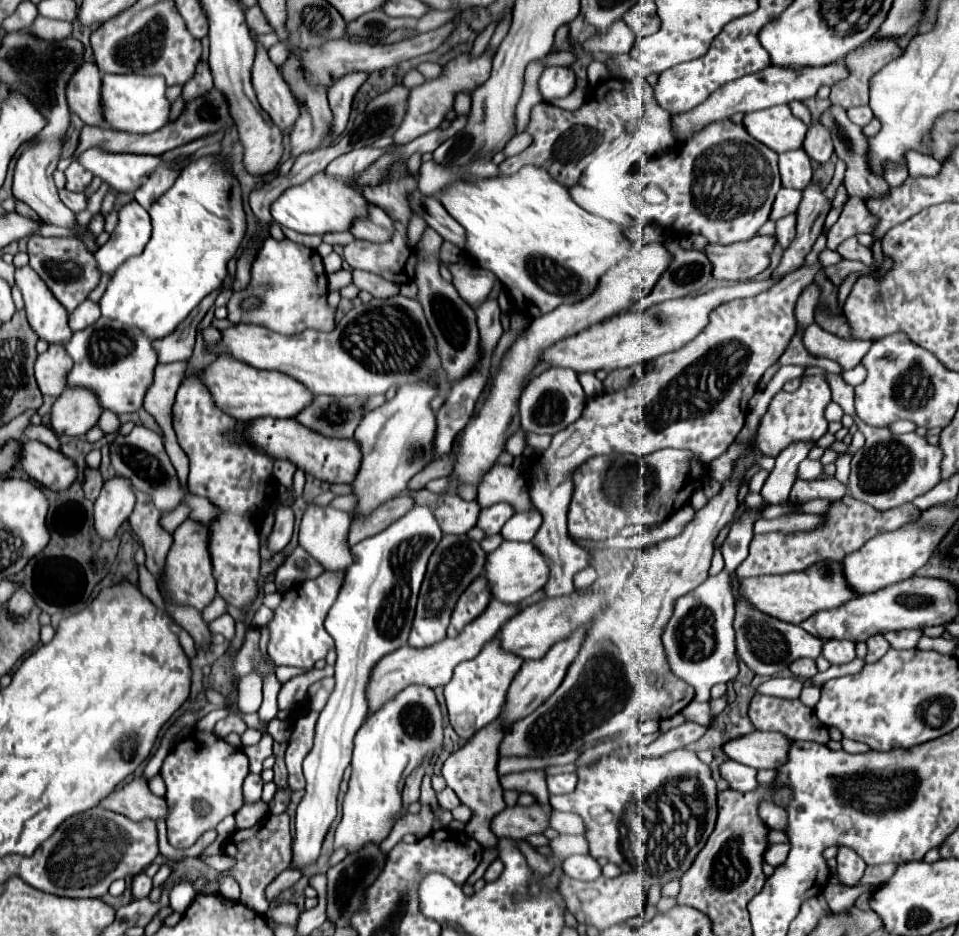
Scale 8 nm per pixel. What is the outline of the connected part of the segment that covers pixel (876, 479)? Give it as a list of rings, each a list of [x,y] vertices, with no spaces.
[[[807,367],[805,373],[825,373],[829,387],[833,391],[833,401],[841,405],[841,409],[855,417],[855,423],[859,425],[859,431],[865,435],[865,445],[853,453],[851,459],[851,473],[849,473],[849,495],[857,501],[863,501],[877,511],[887,511],[899,505],[905,505],[913,501],[915,497],[931,491],[941,481],[941,449],[935,445],[929,445],[925,437],[919,437],[917,433],[907,435],[893,435],[889,429],[877,429],[871,425],[865,425],[857,419],[855,407],[853,407],[853,387],[847,385],[841,375],[831,375],[821,367]]]

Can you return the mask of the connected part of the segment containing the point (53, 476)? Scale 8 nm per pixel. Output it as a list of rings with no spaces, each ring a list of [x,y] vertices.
[[[25,439],[25,445],[21,445],[19,465],[23,471],[37,483],[61,491],[71,485],[71,481],[77,479],[77,467],[75,463],[65,457],[59,451],[49,449],[47,445],[39,441]]]

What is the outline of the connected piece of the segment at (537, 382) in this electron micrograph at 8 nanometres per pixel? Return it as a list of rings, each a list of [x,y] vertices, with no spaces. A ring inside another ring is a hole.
[[[547,369],[539,377],[535,377],[519,399],[519,415],[521,415],[521,427],[529,433],[545,433],[555,435],[557,431],[563,431],[567,425],[577,421],[581,417],[581,411],[585,407],[585,393],[583,387],[577,381],[577,373],[573,369]]]

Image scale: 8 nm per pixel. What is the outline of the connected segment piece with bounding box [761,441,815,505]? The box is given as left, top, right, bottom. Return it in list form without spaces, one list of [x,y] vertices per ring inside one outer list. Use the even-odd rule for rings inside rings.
[[[795,441],[787,449],[783,449],[775,461],[775,469],[767,477],[761,495],[767,505],[785,503],[789,499],[789,491],[797,479],[797,465],[807,459],[815,441]]]

